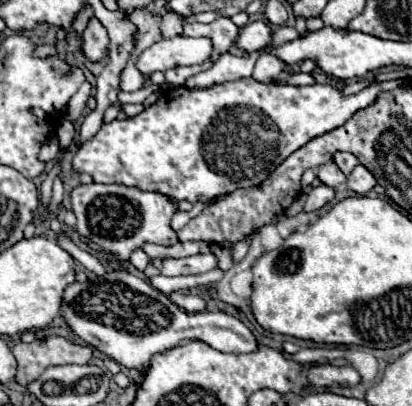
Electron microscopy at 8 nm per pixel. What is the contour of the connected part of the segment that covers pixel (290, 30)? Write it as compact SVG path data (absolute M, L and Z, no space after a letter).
M283 25L283 27L279 27L279 29L275 31L275 35L273 35L273 45L281 45L281 43L293 41L293 39L297 39L297 37L299 37L299 31L297 31L295 27Z

